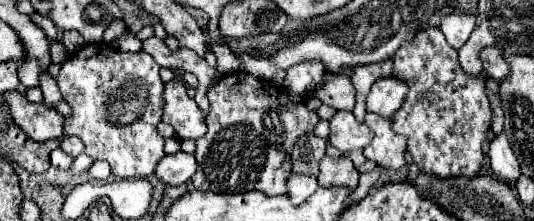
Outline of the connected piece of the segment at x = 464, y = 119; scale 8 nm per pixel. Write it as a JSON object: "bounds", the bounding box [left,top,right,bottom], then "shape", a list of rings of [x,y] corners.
{"bounds":[392,25,492,177],"shape":[[[426,25],[414,41],[404,41],[394,55],[394,77],[406,81],[408,95],[402,109],[394,113],[392,129],[408,137],[408,151],[414,163],[440,177],[476,177],[484,163],[482,141],[490,129],[492,111],[486,97],[486,75],[472,77],[462,71],[458,51],[452,49],[440,27]]]}

